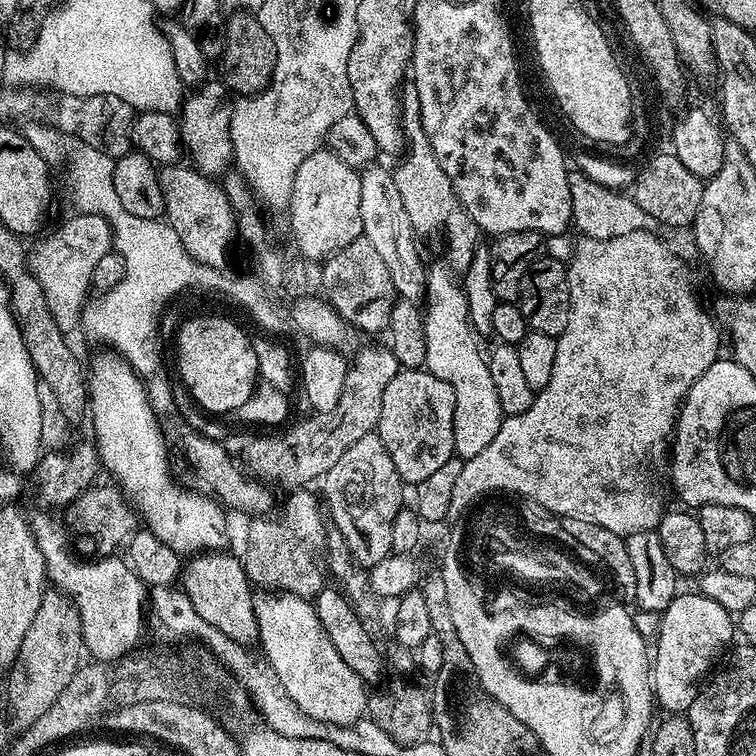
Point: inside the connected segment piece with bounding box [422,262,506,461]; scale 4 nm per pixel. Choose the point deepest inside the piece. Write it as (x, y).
(452, 353)

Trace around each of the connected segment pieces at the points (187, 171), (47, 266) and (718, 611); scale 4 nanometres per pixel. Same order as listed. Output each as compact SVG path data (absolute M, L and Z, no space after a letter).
M179 163L169 164L159 169L160 189L164 195L164 216L166 222L182 238L182 246L200 264L211 268L223 269L224 252L232 248L232 243L238 240L238 212L223 187L215 184L215 179L193 167L180 168Z
M72 214L61 228L27 249L28 268L34 278L38 278L38 286L42 286L42 291L46 293L50 314L54 314L54 322L58 322L65 334L72 334L75 328L81 327L89 303L88 292L93 291L94 266L98 266L98 261L106 258L113 248L112 228L106 218Z
M692 590L685 596L677 594L659 620L660 637L656 640L656 648L654 644L654 667L651 669L654 700L659 707L661 704L665 708L665 713L684 714L694 702L698 685L733 643L734 616L718 606L714 598L706 598Z

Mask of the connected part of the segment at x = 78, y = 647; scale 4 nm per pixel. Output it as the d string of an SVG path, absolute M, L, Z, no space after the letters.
M45 589L40 607L28 628L22 632L21 652L17 654L8 676L8 704L12 708L13 727L27 728L47 712L62 689L68 685L84 651L79 616L72 612L71 600L59 589Z

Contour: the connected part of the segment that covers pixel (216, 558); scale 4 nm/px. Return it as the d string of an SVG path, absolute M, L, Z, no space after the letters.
M221 550L193 555L189 559L192 561L183 565L182 587L194 610L205 622L222 630L226 638L234 638L234 642L252 646L260 638L258 618L254 614L254 585L246 574L241 557L231 556L230 553L231 551Z

